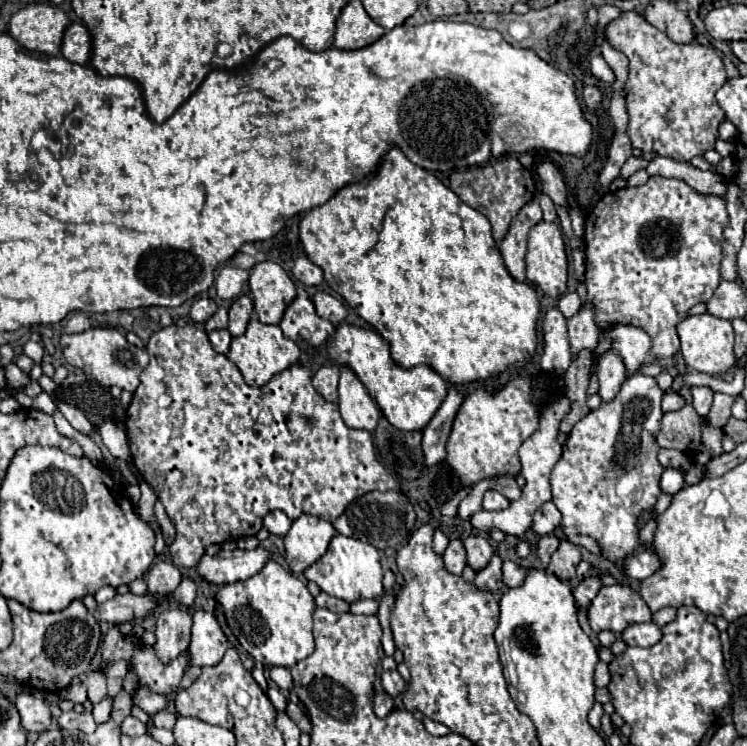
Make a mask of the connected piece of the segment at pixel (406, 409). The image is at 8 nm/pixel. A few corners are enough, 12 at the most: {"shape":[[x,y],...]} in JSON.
{"shape":[[342,323],[328,359],[348,367],[400,431],[424,429],[448,383],[400,367],[374,329]]}

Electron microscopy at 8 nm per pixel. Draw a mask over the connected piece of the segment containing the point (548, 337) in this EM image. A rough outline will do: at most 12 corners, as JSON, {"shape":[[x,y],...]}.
{"shape":[[556,307],[544,315],[542,371],[570,367],[566,319]]}

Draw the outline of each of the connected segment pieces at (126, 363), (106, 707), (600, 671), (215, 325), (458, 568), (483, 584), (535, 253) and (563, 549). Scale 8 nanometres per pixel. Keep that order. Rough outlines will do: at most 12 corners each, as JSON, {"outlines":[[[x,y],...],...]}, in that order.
{"outlines":[[[110,327],[62,335],[70,365],[134,391],[150,361]],[[112,699],[94,703],[90,713],[96,723],[106,723],[112,713]],[[599,661],[595,668],[597,688],[610,683],[608,664]],[[228,309],[218,311],[206,321],[206,331],[228,325]],[[452,539],[444,551],[446,569],[460,575],[466,553],[460,539]],[[492,557],[480,569],[474,585],[488,591],[502,589],[502,559]],[[558,225],[530,229],[526,277],[550,297],[566,293]],[[562,541],[548,569],[562,581],[576,575],[580,547]]]}

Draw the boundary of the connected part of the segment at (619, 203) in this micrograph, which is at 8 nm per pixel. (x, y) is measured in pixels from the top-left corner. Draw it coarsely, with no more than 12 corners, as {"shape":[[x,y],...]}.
{"shape":[[678,179],[606,193],[586,219],[598,327],[680,349],[720,283],[722,197]]}

